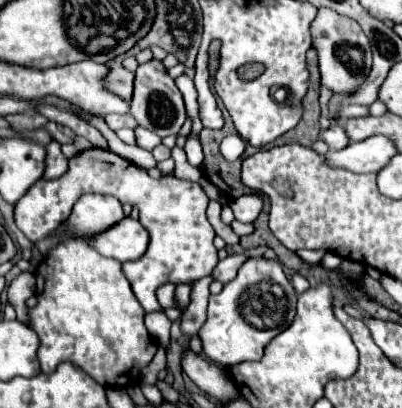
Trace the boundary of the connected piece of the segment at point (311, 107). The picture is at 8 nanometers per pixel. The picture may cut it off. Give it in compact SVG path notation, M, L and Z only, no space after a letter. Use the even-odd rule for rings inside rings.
M311 47L309 49L309 103L307 103L307 111L303 113L301 123L293 129L287 131L285 135L281 135L275 145L287 145L287 143L301 143L301 145L313 145L319 137L319 115L321 115L321 107L319 107L319 65L317 65L317 51Z

